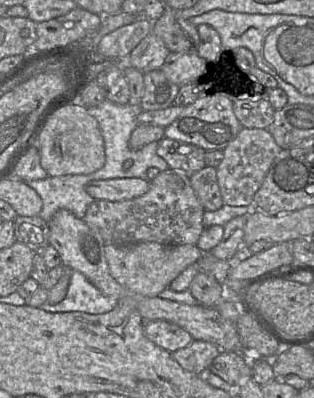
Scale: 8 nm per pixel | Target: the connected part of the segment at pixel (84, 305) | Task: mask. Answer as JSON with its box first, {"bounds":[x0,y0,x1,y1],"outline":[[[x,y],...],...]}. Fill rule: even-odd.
{"bounds":[38,270,117,314],"outline":[[[72,270],[66,297],[57,304],[45,302],[38,308],[49,312],[81,311],[102,314],[111,311],[117,302],[104,295],[83,273]]]}

